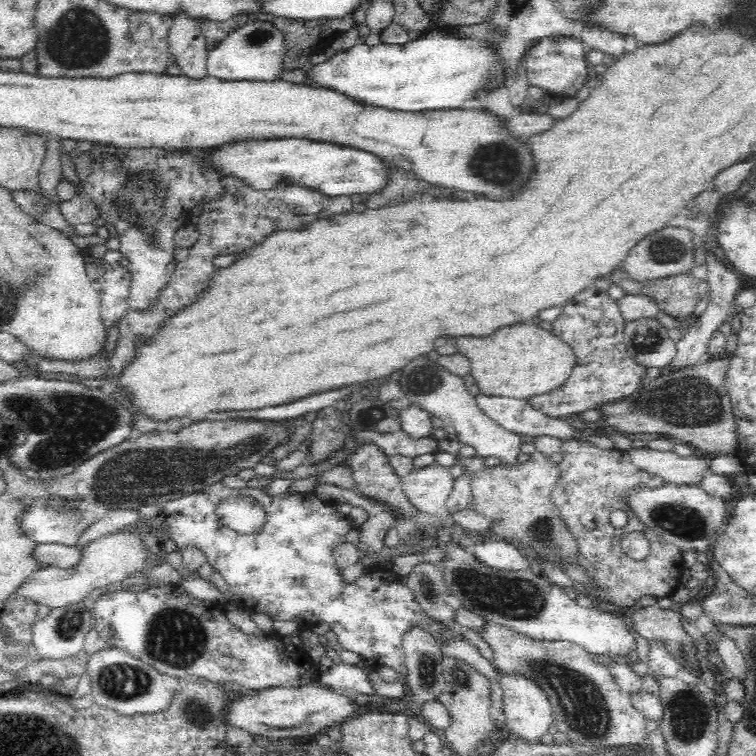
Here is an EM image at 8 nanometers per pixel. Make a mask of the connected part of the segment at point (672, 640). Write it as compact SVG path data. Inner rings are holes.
M655 604L637 609L631 617L632 631L636 631L650 644L663 644L672 658L679 662L681 669L691 671L694 676L703 674L703 664L710 663L710 660L698 657L699 650L684 630L677 608L662 609Z

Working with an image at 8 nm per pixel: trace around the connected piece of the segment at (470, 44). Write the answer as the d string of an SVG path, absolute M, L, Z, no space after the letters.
M434 32L428 36L418 36L403 45L379 43L368 46L364 42L340 52L325 62L306 69L306 78L316 82L318 88L336 90L336 93L348 96L360 104L372 104L381 109L400 112L420 112L422 110L448 110L458 108L462 102L475 97L481 83L488 74L496 74L500 65L496 65L496 55L486 40L454 37L454 32Z

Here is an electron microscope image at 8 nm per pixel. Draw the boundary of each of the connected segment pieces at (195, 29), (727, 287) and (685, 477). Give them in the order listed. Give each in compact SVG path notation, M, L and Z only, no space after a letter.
M179 11L172 15L173 23L167 36L170 52L182 75L191 79L207 76L206 54L208 49L200 30L200 22L190 15Z
M706 251L705 264L707 265L706 281L709 286L709 301L706 305L705 311L696 319L694 324L689 327L686 332L682 333L682 337L675 342L677 349L676 355L670 364L671 370L685 369L686 367L693 367L701 363L707 357L707 345L710 336L717 331L723 322L729 321L731 315L735 313L734 300L735 296L742 289L743 277L736 269L728 268L724 262L720 262L712 252Z
M632 447L628 454L636 466L660 476L665 483L698 486L708 473L712 473L709 457L705 455L686 458L673 450L659 451L650 447Z

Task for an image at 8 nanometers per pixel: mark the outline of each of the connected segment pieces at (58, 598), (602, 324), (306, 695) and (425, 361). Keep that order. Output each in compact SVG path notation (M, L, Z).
M132 529L110 533L89 542L83 548L81 561L76 566L73 566L68 570L58 568L57 566L44 566L43 568L38 568L31 574L31 576L28 576L28 580L26 580L22 586L16 588L15 592L10 594L9 598L11 600L34 601L37 605L41 604L49 606L51 609L63 607L70 603L78 603L86 598L92 590L117 584L124 580L128 574L132 574L134 570L140 570L142 566L151 564L151 560L148 557L147 552L148 549L144 546L140 539L140 533L133 531Z
M590 286L568 299L562 314L552 323L551 332L568 343L576 355L576 366L570 378L560 388L527 400L536 410L550 418L568 421L571 414L618 402L634 394L644 382L647 369L631 358L623 334L625 320L618 303L606 291Z
M318 682L302 686L276 686L257 691L254 695L242 694L231 702L227 722L236 729L246 730L255 736L266 736L274 742L280 738L294 738L307 734L321 734L327 727L354 717L358 704L348 695L331 690Z
M426 355L412 360L402 368L399 384L409 403L417 404L427 410L437 424L454 428L459 442L476 448L477 456L482 458L498 456L500 465L504 465L506 469L518 464L516 457L520 454L520 444L522 444L520 435L507 432L484 413L484 410L477 405L475 397L469 394L464 378L448 374L436 360L430 360Z

